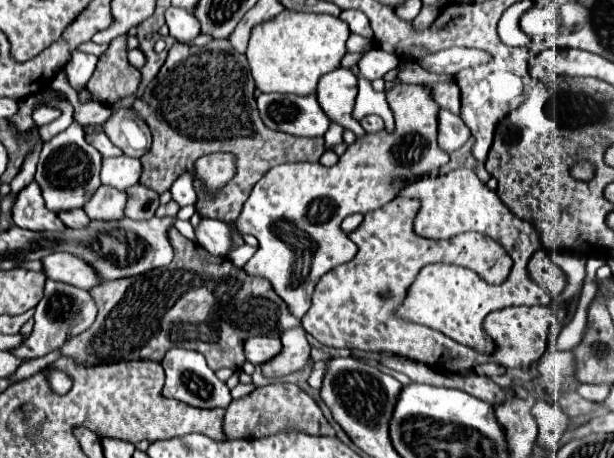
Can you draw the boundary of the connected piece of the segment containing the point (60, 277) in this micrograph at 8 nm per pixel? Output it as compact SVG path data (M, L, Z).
M52 253L48 257L42 257L40 261L44 267L44 275L48 279L70 283L70 285L76 285L82 289L92 289L100 283L94 269L76 255Z

